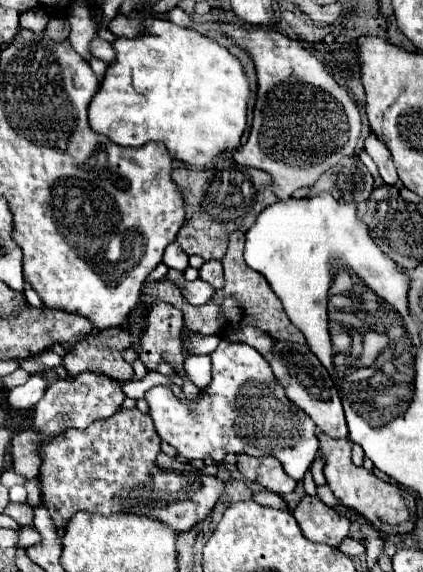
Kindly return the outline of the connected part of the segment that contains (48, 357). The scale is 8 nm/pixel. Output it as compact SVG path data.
M43 351L41 355L37 355L37 361L43 363L45 367L59 367L63 363L63 359L53 351Z

